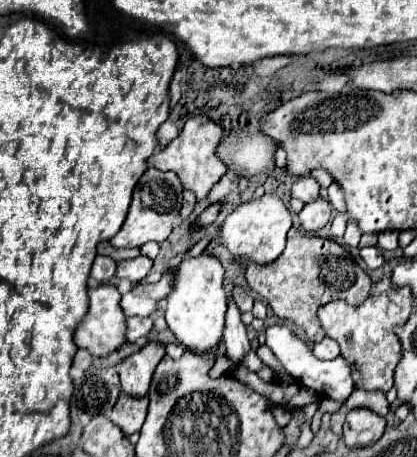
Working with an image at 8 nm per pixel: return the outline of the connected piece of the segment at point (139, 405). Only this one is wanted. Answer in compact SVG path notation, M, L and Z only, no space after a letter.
M129 394L119 396L117 404L111 410L111 420L123 430L125 436L131 436L141 430L147 416L147 396L131 398Z

